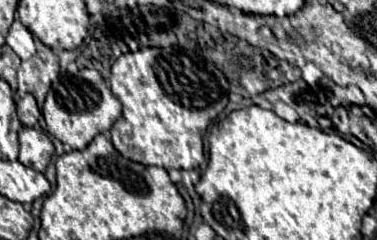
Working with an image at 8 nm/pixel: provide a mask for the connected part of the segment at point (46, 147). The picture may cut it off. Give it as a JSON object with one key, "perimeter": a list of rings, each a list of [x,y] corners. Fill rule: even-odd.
{"perimeter":[[[22,127],[18,137],[20,137],[18,161],[22,165],[28,165],[28,167],[44,173],[52,159],[52,153],[54,153],[54,145],[52,145],[50,137],[44,131],[28,129],[28,127]]]}

